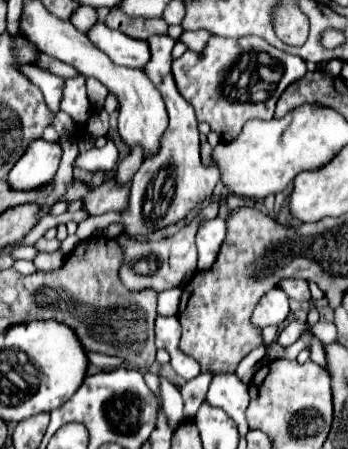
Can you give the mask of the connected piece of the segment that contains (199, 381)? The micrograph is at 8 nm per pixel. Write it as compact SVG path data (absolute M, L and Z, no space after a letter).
M201 372L199 376L195 376L193 380L185 382L181 386L181 394L183 394L183 404L185 404L185 418L191 420L199 406L205 402L205 394L207 394L207 388L211 384L215 374L209 374L209 372Z

